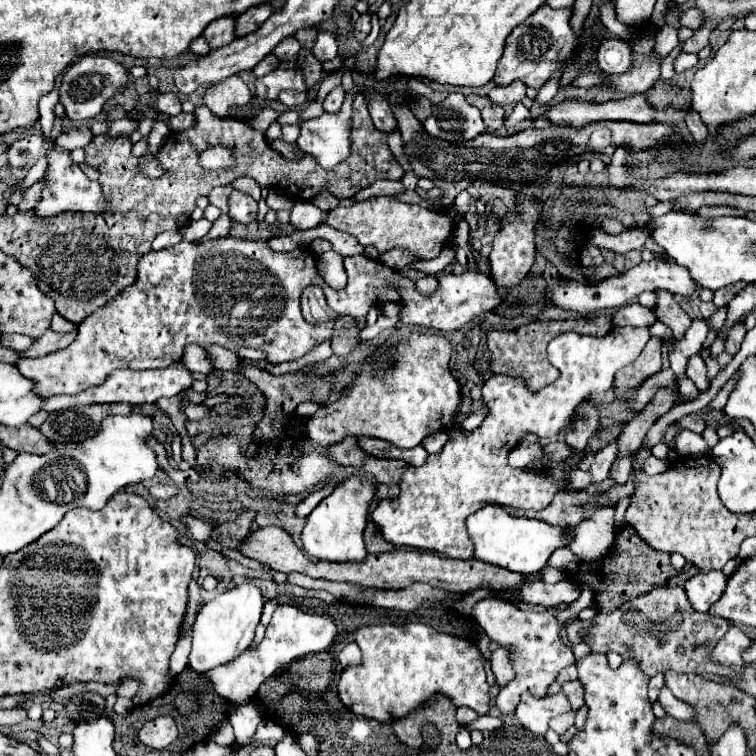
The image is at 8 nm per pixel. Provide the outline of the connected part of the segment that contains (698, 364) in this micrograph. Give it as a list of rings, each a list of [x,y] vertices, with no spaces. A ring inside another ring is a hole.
[[[701,354],[691,356],[689,364],[687,364],[687,376],[693,380],[693,384],[697,386],[699,392],[705,392],[709,388],[709,378],[707,378],[707,368],[705,362],[701,358]]]

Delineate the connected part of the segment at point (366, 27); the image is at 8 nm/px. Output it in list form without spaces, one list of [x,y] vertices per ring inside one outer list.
[[[361,14],[359,20],[357,20],[357,24],[355,24],[355,32],[353,34],[355,34],[355,38],[359,42],[363,42],[369,32],[371,32],[371,18],[369,18],[369,14]]]

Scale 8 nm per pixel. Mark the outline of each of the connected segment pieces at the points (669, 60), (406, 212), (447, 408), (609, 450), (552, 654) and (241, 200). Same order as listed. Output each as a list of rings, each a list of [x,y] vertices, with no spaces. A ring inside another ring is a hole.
[[[682,44],[677,46],[677,48],[675,48],[675,50],[673,50],[673,52],[671,52],[671,54],[669,54],[669,56],[665,58],[665,60],[663,60],[661,64],[661,74],[660,74],[661,80],[663,81],[668,80],[674,75],[675,71],[673,68],[673,60],[675,60],[675,58],[679,55],[681,49]]]
[[[395,196],[369,198],[363,202],[355,202],[349,208],[339,206],[329,212],[327,224],[335,230],[343,230],[351,234],[363,246],[375,246],[379,252],[387,252],[393,248],[405,248],[423,260],[435,258],[441,252],[441,248],[447,244],[455,228],[453,222],[443,212],[425,210],[417,204],[401,202]]]
[[[409,334],[405,342],[393,348],[391,352],[391,362],[393,368],[387,370],[385,374],[377,374],[375,368],[367,362],[361,370],[361,376],[357,382],[347,390],[347,396],[343,396],[337,402],[331,402],[327,406],[321,406],[313,416],[307,420],[307,438],[309,444],[315,450],[329,448],[331,444],[341,442],[347,436],[371,436],[379,440],[387,440],[395,444],[397,448],[415,448],[421,444],[421,440],[429,434],[435,432],[447,432],[455,420],[457,406],[461,404],[461,392],[459,392],[459,382],[453,378],[449,370],[449,360],[451,360],[453,348],[449,338],[445,336],[435,336],[435,334]]]
[[[609,442],[603,450],[599,450],[599,452],[595,454],[595,460],[593,460],[593,464],[591,464],[591,474],[595,476],[595,480],[603,482],[603,480],[607,478],[609,468],[611,468],[611,464],[613,464],[613,460],[615,460],[617,456],[619,456],[619,452],[617,452],[617,442]]]
[[[489,596],[489,598],[479,600],[473,606],[471,616],[487,632],[491,642],[511,648],[511,664],[513,664],[517,676],[513,682],[509,682],[507,686],[501,688],[501,692],[495,700],[495,706],[501,712],[513,712],[517,708],[523,692],[533,692],[535,696],[547,694],[547,688],[555,682],[557,674],[563,668],[575,664],[575,656],[573,656],[571,648],[567,648],[559,638],[559,622],[555,616],[549,614],[549,610],[543,610],[543,612],[521,610],[505,598],[501,600],[497,596]]]
[[[233,190],[229,198],[229,216],[239,224],[249,224],[257,220],[257,202],[239,190]]]

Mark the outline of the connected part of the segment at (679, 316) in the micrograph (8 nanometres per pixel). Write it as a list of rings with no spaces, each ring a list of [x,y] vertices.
[[[657,292],[657,296],[659,296],[659,304],[653,310],[657,320],[669,326],[675,338],[683,338],[685,330],[691,326],[691,318],[687,316],[687,312],[683,312],[683,308],[675,302],[675,298],[669,292]]]

